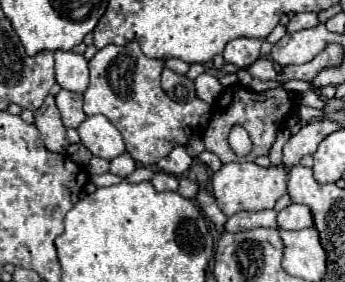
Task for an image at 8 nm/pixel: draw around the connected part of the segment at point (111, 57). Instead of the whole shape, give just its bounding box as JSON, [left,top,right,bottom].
[83,43,211,165]

